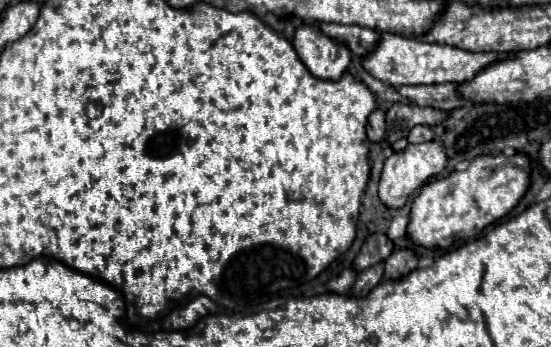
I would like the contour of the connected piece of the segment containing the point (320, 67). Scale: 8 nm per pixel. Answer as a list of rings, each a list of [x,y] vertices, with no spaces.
[[[302,24],[294,34],[294,50],[312,76],[322,80],[340,80],[348,70],[350,50],[332,42],[314,24]]]

